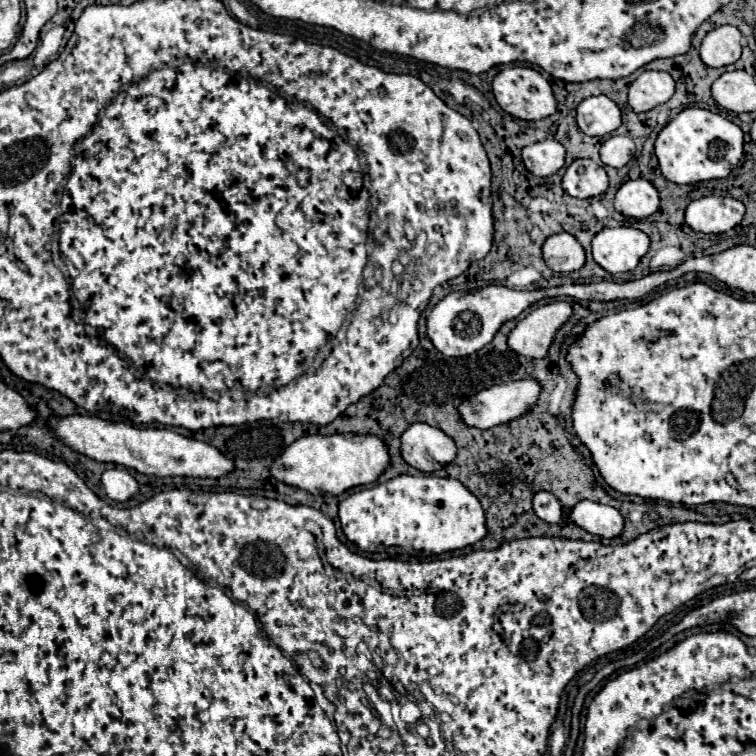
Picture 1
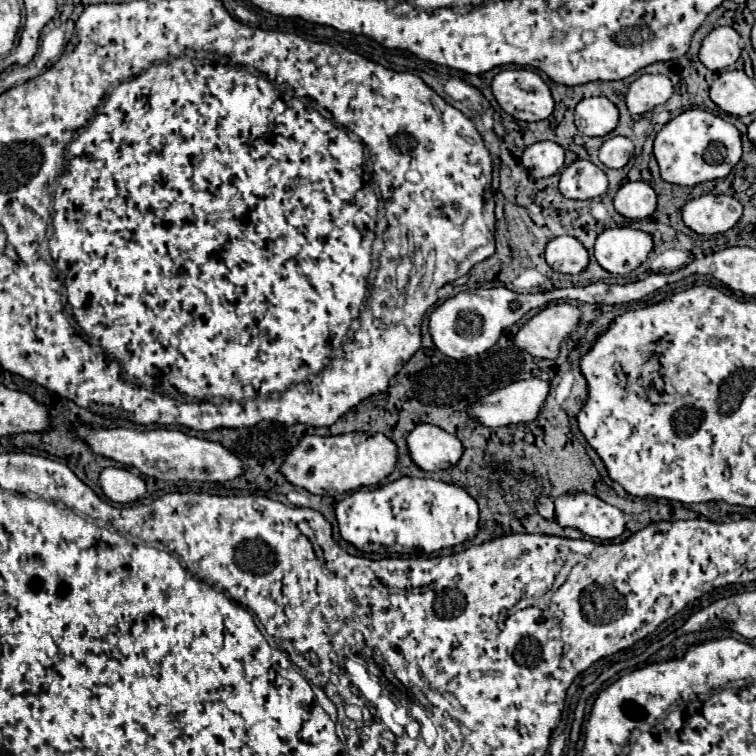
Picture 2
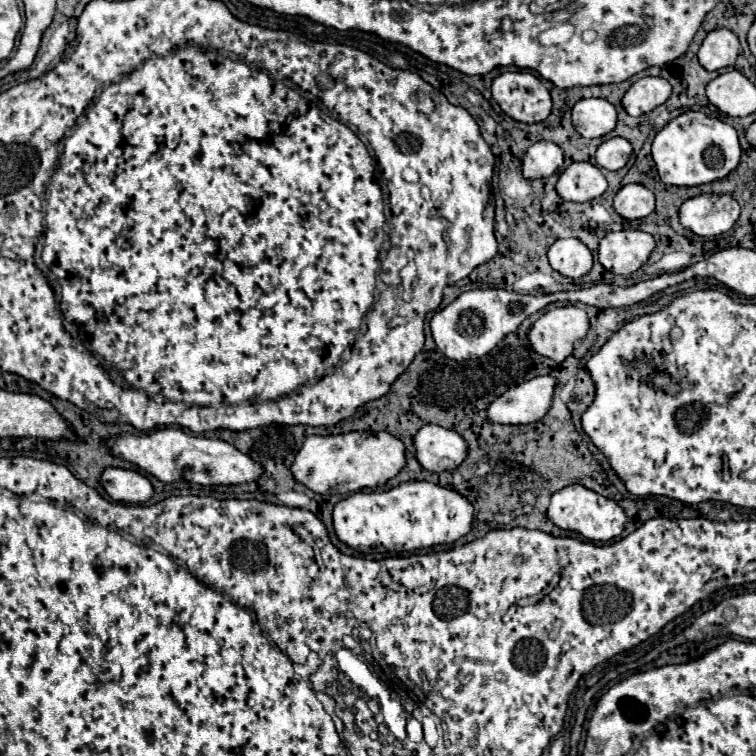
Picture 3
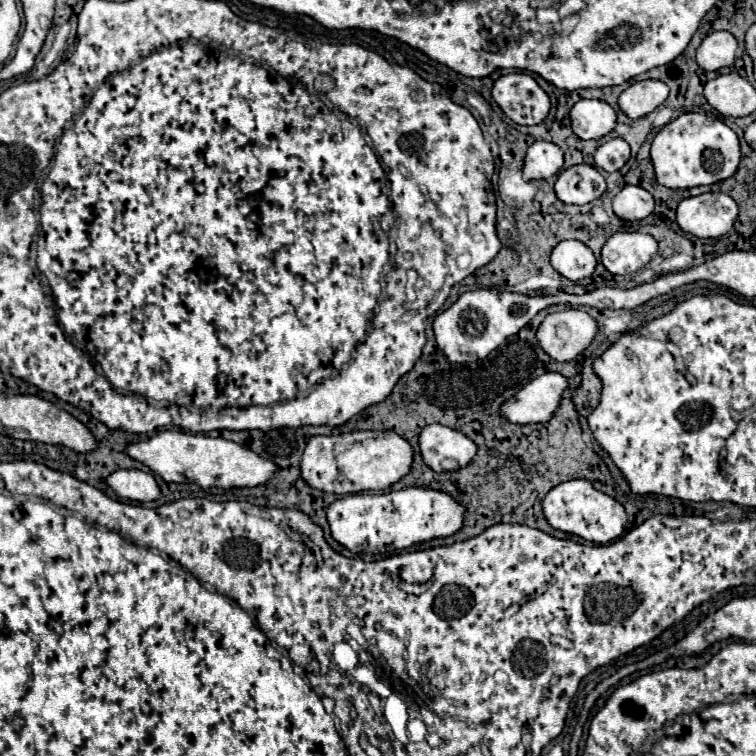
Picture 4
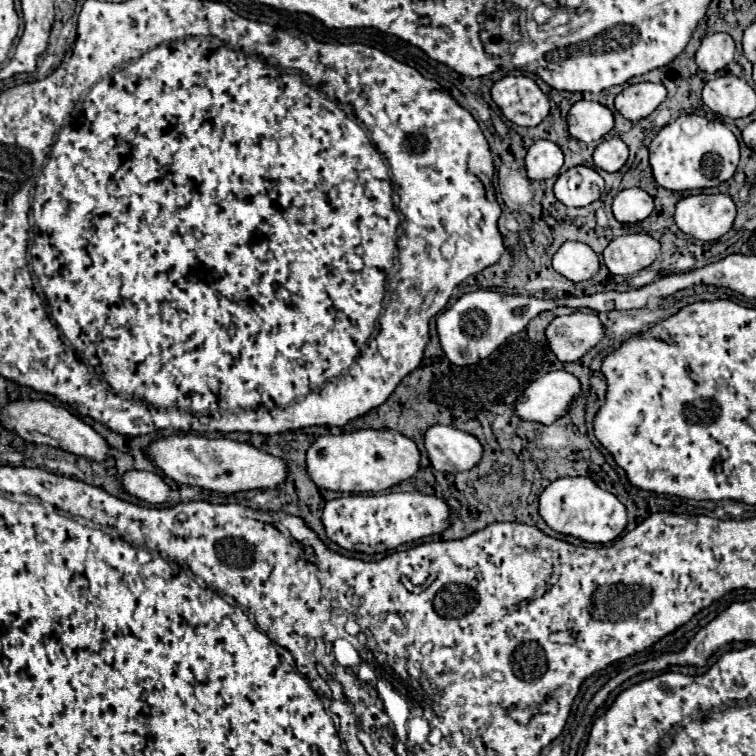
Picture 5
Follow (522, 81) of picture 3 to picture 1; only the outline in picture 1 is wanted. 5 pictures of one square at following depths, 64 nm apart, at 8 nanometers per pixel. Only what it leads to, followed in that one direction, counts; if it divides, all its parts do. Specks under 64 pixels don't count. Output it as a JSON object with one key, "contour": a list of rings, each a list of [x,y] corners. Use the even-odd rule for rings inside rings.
{"contour":[[[506,66],[492,80],[492,92],[502,110],[520,120],[540,120],[556,112],[556,98],[550,82],[534,68],[528,66]]]}

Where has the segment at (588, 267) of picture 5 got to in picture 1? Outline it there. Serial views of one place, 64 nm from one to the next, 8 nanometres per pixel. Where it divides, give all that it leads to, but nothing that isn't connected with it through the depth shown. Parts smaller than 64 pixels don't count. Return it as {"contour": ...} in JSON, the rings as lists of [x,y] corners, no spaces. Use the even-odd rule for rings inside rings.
{"contour":[[[568,232],[548,236],[542,244],[542,256],[544,256],[546,266],[554,272],[574,272],[582,268],[586,260],[584,248]]]}

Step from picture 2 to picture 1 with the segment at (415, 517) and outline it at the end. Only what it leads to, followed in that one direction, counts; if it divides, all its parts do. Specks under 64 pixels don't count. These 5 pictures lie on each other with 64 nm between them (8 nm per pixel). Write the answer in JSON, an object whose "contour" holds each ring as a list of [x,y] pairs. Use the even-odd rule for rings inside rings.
{"contour":[[[396,476],[372,488],[358,490],[340,502],[340,524],[348,540],[364,552],[388,552],[390,558],[428,560],[474,546],[488,536],[480,500],[456,478]]]}

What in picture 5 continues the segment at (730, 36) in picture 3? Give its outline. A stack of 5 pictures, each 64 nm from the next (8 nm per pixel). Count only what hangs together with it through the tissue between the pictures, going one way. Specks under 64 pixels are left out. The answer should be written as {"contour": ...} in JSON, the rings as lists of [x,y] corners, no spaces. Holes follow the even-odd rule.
{"contour":[[[710,34],[702,40],[702,46],[696,52],[696,64],[704,72],[718,72],[734,60],[734,54],[736,46],[730,34]]]}

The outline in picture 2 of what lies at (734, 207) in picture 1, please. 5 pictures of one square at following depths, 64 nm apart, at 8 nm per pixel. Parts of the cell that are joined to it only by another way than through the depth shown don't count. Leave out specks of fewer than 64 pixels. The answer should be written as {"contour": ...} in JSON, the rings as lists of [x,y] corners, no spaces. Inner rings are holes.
{"contour":[[[700,196],[682,208],[682,220],[696,234],[720,234],[730,230],[742,216],[742,204],[732,196]]]}

